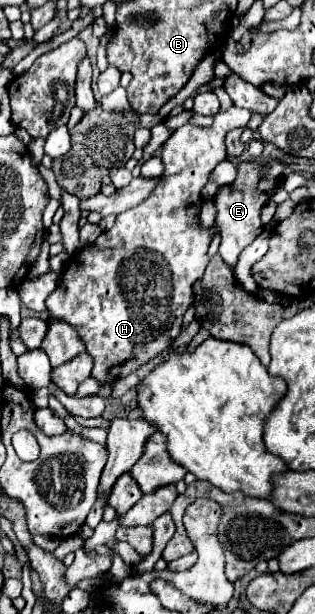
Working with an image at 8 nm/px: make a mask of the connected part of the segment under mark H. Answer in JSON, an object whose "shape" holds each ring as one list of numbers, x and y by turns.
{"shape":[[230,107,228,111,220,111,210,127,198,127,190,123,178,127,162,147,160,159,164,163,164,171,150,197,120,213,110,231,104,231,94,243,68,257,60,287,48,295,46,307,56,319,70,323,78,331,86,351,96,361,92,377,100,385,108,385,114,379,134,373,144,363,158,357,182,333,184,313,194,303,194,283,204,277,208,265,208,247,212,237,218,235,216,225,208,229,202,227,200,209,204,199,200,193,208,181,210,171,226,159,226,133,236,127,246,127,250,115,252,113,246,109]]}

